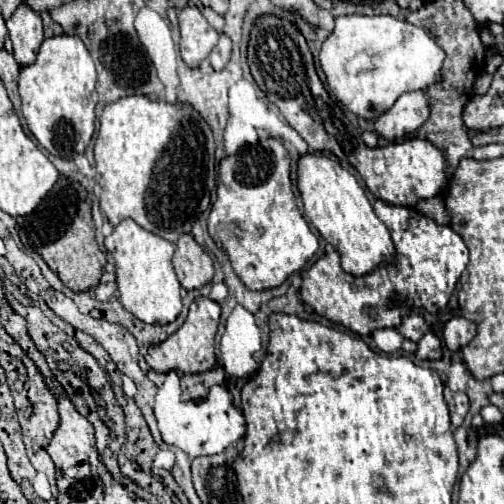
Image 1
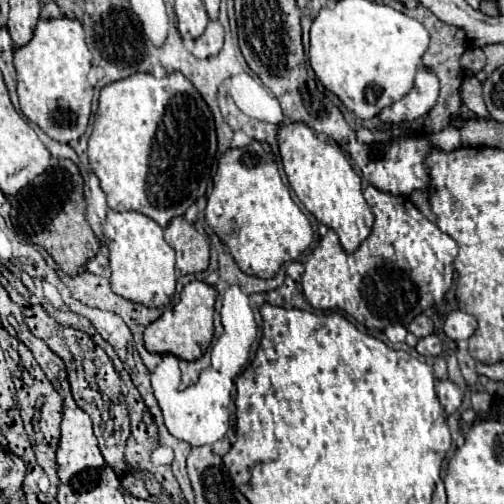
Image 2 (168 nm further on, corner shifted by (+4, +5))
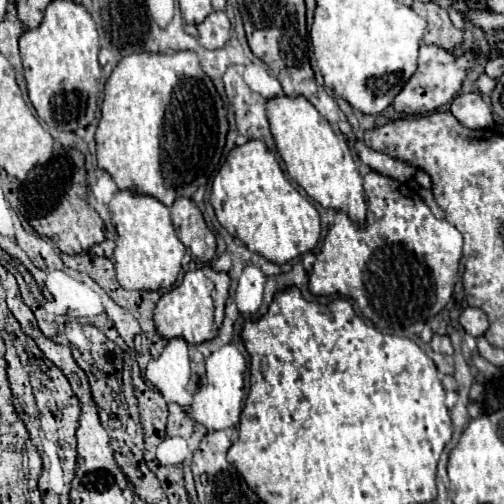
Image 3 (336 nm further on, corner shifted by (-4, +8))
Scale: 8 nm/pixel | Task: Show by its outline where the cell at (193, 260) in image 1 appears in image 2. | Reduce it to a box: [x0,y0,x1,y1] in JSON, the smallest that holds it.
[164,217,208,275]

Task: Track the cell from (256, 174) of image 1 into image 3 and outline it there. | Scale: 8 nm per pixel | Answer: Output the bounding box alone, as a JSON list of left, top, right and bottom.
[210,140,320,264]

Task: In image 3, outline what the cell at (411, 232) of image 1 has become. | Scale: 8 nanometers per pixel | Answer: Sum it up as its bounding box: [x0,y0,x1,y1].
[310,172,462,330]

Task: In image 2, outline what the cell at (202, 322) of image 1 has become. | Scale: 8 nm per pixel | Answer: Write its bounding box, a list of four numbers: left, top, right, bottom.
[144,281,216,361]

